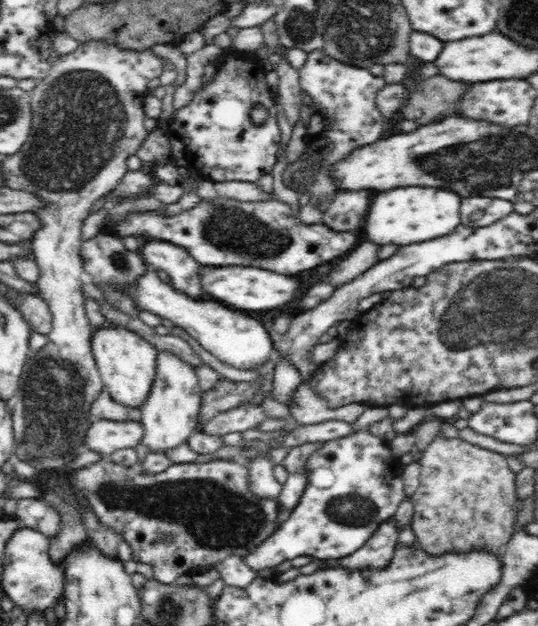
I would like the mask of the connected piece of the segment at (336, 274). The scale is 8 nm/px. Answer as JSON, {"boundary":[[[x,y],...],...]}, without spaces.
{"boundary":[[[371,242],[358,244],[340,259],[339,264],[329,274],[329,284],[333,285],[337,290],[356,280],[361,273],[365,273],[378,262],[377,250],[379,250],[379,246],[371,244]]]}

